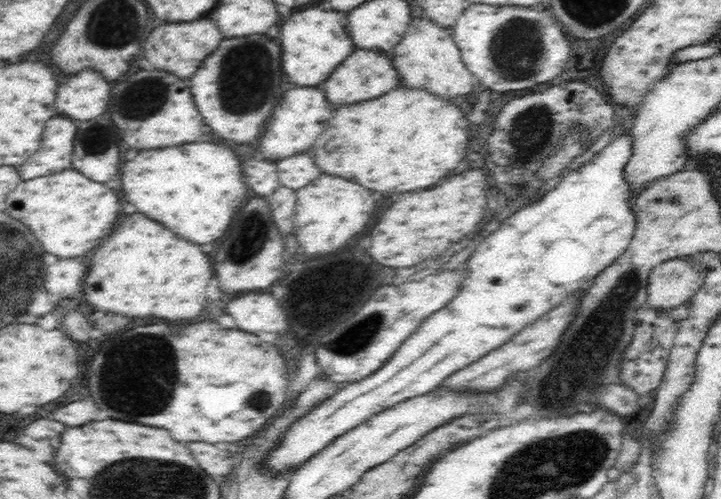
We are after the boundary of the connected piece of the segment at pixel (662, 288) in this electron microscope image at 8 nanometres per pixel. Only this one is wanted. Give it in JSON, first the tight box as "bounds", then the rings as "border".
{"bounds":[647,256,704,312],"border":[[[695,256],[666,260],[651,270],[647,277],[647,305],[669,312],[686,302],[704,284],[704,268]]]}

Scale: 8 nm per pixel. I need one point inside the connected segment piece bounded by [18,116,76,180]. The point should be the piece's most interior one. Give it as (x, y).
(55, 154)

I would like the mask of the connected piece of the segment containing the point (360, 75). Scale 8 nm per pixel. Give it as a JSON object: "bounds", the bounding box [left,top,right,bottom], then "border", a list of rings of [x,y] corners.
{"bounds":[324,50,398,106],"border":[[[356,50],[324,82],[324,92],[332,106],[342,106],[342,104],[356,104],[362,100],[378,98],[396,88],[398,82],[398,71],[394,68],[390,58],[386,58],[384,54],[374,52],[374,50]]]}

